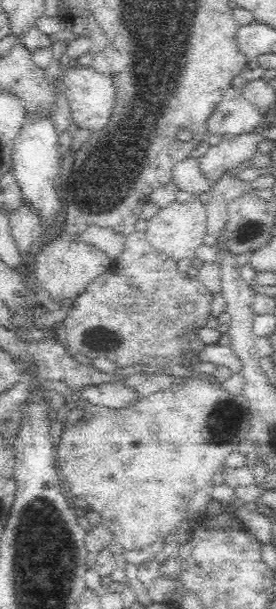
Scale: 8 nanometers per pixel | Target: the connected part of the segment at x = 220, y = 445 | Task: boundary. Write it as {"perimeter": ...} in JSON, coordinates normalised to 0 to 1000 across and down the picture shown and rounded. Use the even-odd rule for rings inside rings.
{"perimeter":[[[638,619],[630,635],[562,642],[493,662],[442,670],[391,670],[322,662],[301,663],[304,680],[272,696],[246,696],[221,711],[221,719],[199,737],[207,768],[221,790],[239,795],[264,816],[312,821],[322,836],[362,844],[370,862],[399,872],[413,888],[431,892],[449,905],[507,905],[565,888],[594,885],[630,875],[652,859],[688,854],[685,828],[696,814],[714,806],[764,803],[764,793],[779,780],[801,773],[801,760],[855,737],[873,737],[873,729],[895,724],[902,708],[906,677],[899,658],[877,649],[833,649],[826,642],[793,631],[761,629],[754,622],[725,619]]]}

